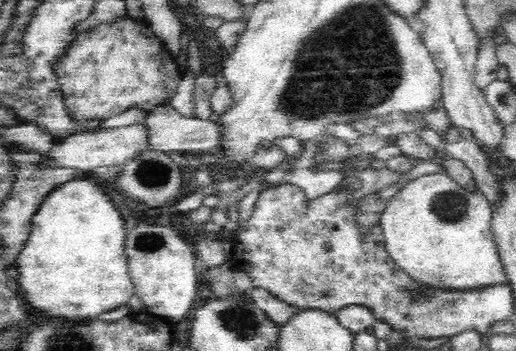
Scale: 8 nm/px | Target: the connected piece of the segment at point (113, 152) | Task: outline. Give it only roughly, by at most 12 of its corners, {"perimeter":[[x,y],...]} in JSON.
{"perimeter":[[141,125],[65,136],[39,167],[89,175],[146,149]]}

